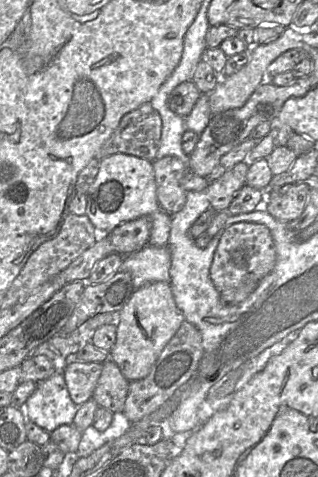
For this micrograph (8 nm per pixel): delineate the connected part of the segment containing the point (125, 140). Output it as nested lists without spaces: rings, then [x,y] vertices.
[[[150,102],[145,103],[121,118],[118,127],[103,144],[97,157],[103,159],[116,153],[124,153],[153,161],[157,159],[161,133],[162,120],[160,114],[152,107]]]

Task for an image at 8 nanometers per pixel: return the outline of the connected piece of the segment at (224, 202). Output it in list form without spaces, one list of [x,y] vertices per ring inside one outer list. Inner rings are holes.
[[[248,161],[237,163],[206,187],[210,206],[215,212],[226,211],[240,190],[246,185],[249,164],[251,163]]]

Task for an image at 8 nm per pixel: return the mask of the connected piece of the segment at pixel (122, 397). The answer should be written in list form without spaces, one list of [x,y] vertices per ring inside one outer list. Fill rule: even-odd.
[[[110,358],[102,363],[103,368],[92,399],[111,412],[123,412],[128,394],[129,381]]]

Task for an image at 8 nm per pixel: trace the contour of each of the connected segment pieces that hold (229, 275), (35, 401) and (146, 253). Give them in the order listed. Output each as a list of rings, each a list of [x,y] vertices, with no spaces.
[[[241,221],[222,232],[210,267],[210,278],[219,292],[237,288],[246,281],[260,282],[276,263],[276,249],[271,232],[260,223]]]
[[[62,372],[37,383],[37,388],[25,403],[26,418],[51,433],[61,425],[69,425],[79,406],[69,394]]]
[[[146,245],[141,250],[124,256],[119,271],[129,272],[133,286],[138,289],[148,283],[170,283],[171,253],[168,246]]]

